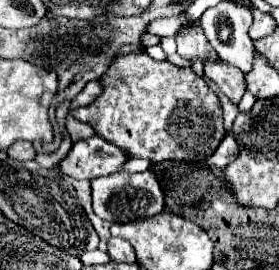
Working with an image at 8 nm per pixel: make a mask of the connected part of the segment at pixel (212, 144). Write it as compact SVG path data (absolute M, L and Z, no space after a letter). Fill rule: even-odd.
M135 51L131 55L119 55L113 65L99 77L99 85L103 87L101 95L75 111L75 119L95 127L95 133L109 143L123 147L123 151L131 151L131 159L149 159L151 163L163 161L205 161L225 137L223 129L223 109L219 97L209 89L203 77L195 75L191 67L177 67L169 61L153 61L145 51Z

